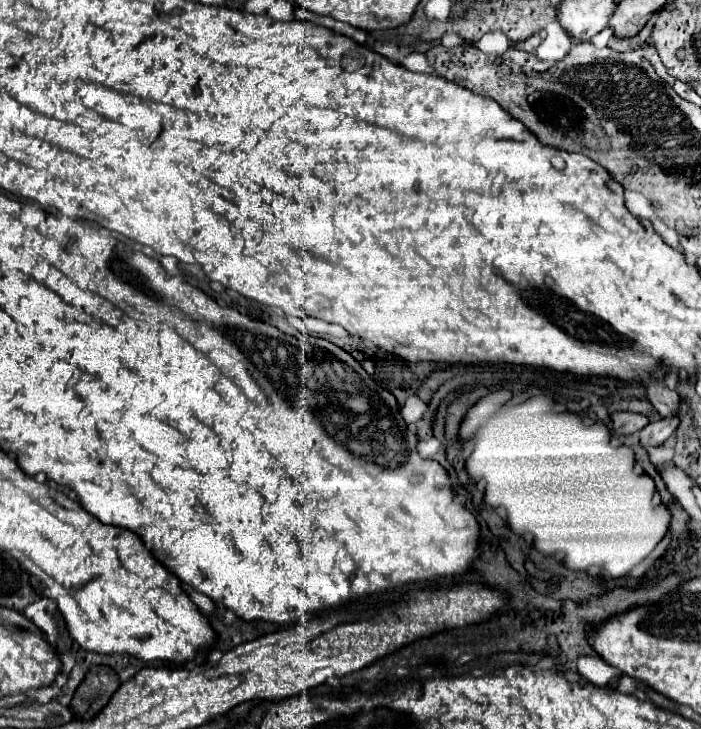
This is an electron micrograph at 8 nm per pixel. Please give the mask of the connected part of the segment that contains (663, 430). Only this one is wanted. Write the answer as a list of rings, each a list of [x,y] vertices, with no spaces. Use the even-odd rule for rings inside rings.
[[[660,419],[656,423],[648,423],[640,431],[640,445],[642,447],[658,447],[662,445],[678,427],[680,419]]]

